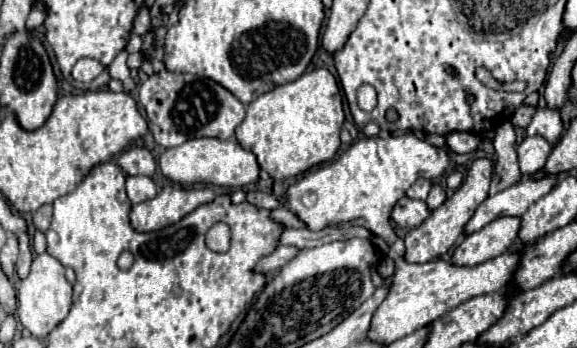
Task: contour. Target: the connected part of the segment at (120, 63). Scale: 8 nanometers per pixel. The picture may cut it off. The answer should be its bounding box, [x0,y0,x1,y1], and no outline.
[108,49,136,92]

